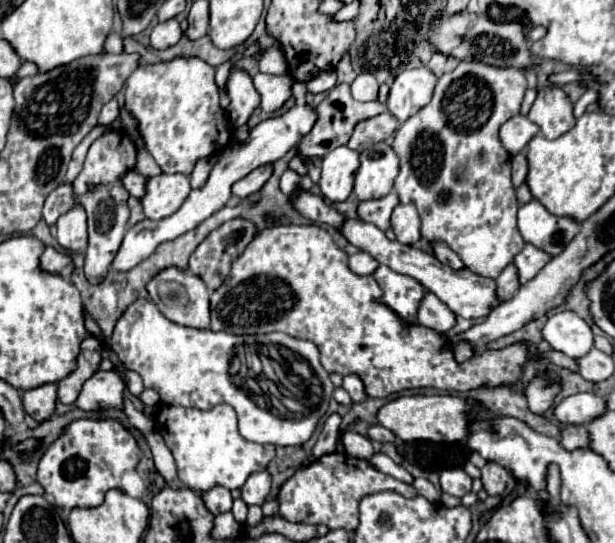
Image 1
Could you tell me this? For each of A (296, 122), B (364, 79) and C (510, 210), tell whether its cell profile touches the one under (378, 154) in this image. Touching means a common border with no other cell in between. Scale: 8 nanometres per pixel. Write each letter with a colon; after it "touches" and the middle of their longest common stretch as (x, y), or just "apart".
A: apart
B: apart
C: touches (398, 164)

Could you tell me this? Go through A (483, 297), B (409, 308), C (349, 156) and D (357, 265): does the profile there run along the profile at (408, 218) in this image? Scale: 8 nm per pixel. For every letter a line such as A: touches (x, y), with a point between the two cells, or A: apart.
A: touches (403, 243)
B: apart
C: apart
D: apart

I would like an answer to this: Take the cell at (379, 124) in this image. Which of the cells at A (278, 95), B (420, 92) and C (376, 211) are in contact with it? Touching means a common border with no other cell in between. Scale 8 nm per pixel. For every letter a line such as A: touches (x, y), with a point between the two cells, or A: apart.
A: apart
B: touches (393, 115)
C: apart

